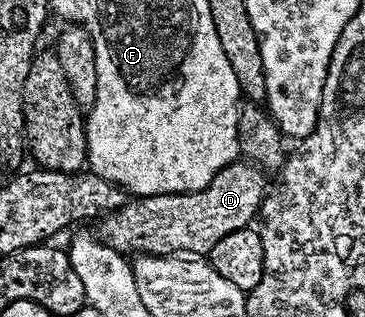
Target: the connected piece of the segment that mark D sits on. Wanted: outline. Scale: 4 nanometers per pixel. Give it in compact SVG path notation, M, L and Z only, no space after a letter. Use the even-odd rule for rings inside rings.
M239 159L231 163L228 167L224 167L215 177L212 179L212 183L208 183L206 189L200 191L192 191L191 193L157 193L151 197L139 196L138 201L134 199L127 200L126 204L121 205L116 211L105 214L97 222L98 229L96 228L96 236L102 244L112 247L116 252L123 255L145 255L147 257L169 257L171 255L206 255L209 254L212 247L216 247L216 243L220 243L220 239L224 239L224 235L232 235L232 231L237 229L245 229L251 224L250 221L259 216L262 208L264 198L267 196L268 188L266 189L266 181L264 178L263 170L259 169L258 166L250 164L245 159Z

